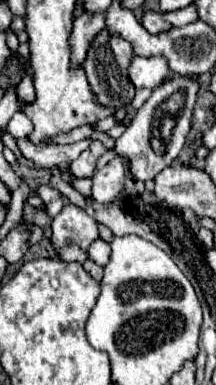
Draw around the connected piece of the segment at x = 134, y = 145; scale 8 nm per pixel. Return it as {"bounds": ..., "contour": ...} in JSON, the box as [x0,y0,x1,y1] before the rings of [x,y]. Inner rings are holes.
{"bounds":[114,75,200,181],"contour":[[[188,75],[188,77],[172,77],[168,83],[160,85],[158,89],[152,91],[152,95],[148,97],[148,101],[138,109],[132,125],[116,139],[114,143],[114,151],[122,157],[126,157],[130,161],[130,169],[132,169],[132,175],[146,181],[146,179],[154,179],[162,169],[170,167],[172,161],[178,157],[178,153],[182,151],[184,143],[186,143],[186,137],[190,133],[190,119],[192,119],[192,109],[196,105],[196,95],[198,95],[198,89],[200,89],[200,81],[198,77],[194,75]],[[184,89],[186,91],[186,97],[184,97],[184,109],[182,109],[182,115],[174,119],[174,129],[168,137],[162,137],[156,127],[154,127],[154,119],[156,119],[156,111],[160,109],[160,105],[176,91]]]}

